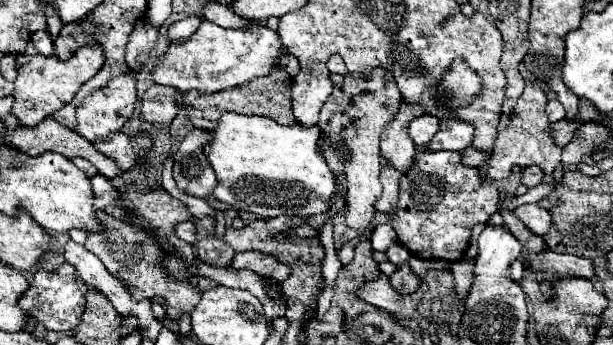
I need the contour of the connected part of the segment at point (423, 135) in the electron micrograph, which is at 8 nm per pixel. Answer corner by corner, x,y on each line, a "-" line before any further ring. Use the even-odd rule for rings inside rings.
420,116
410,124
410,138
416,146
424,148
440,128
440,120
436,116

